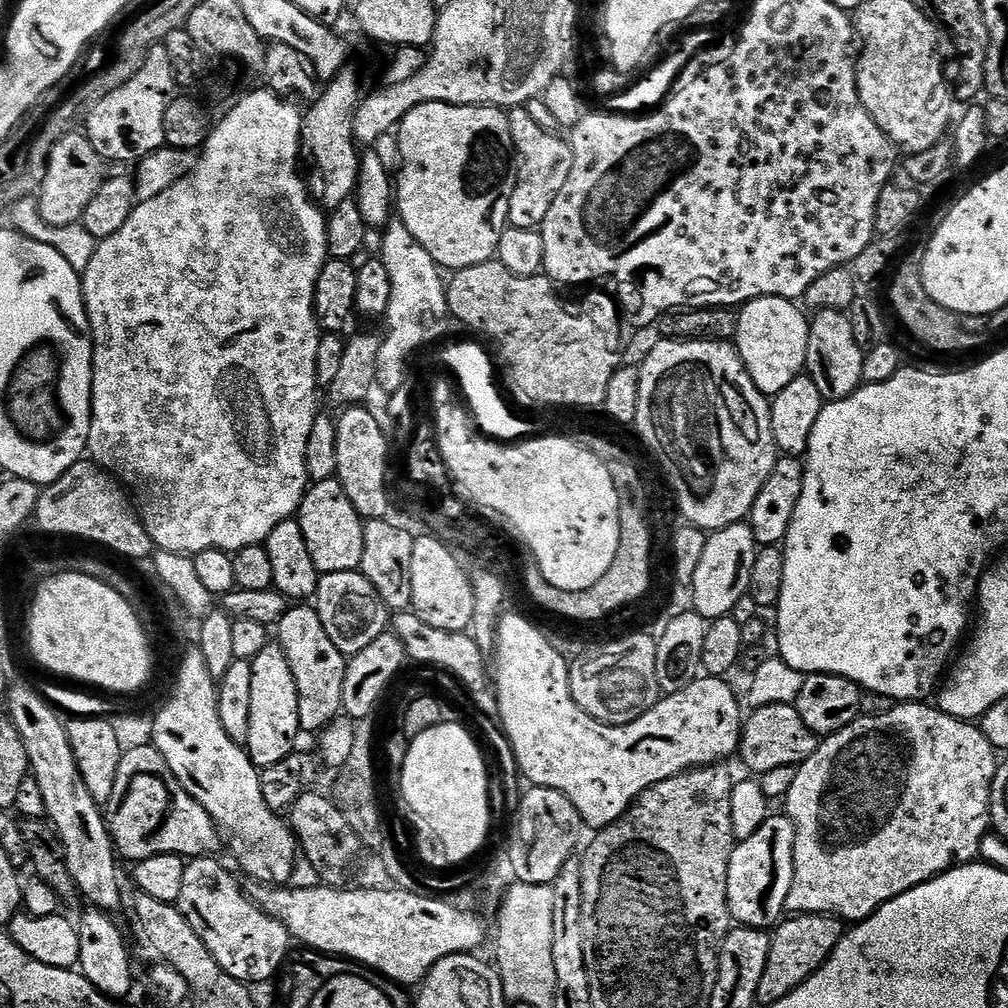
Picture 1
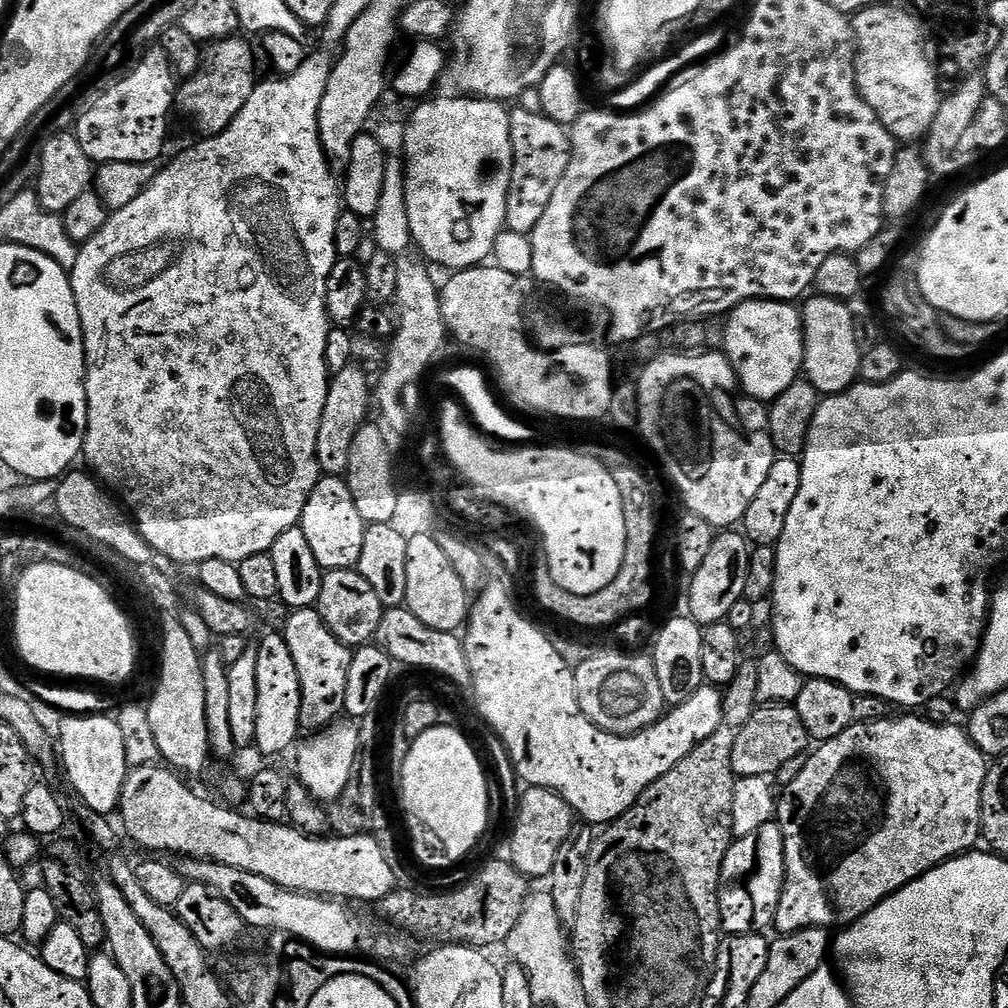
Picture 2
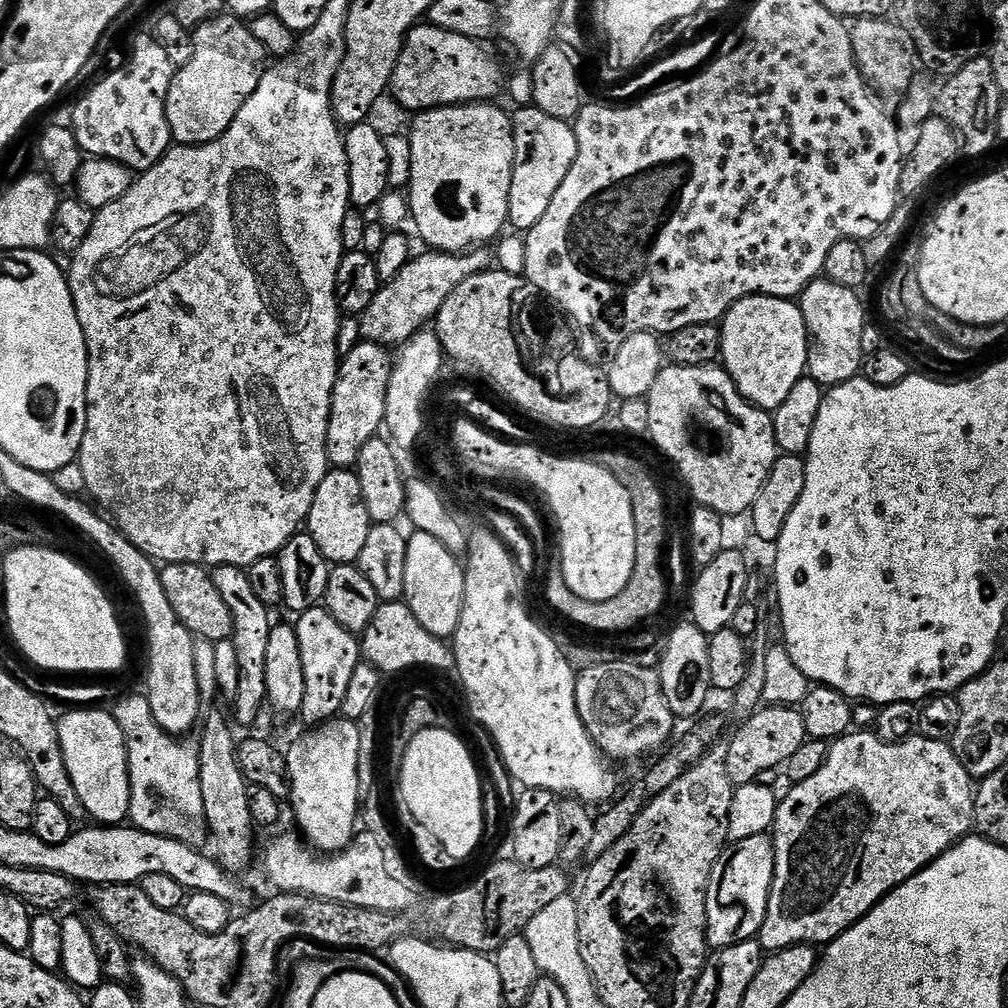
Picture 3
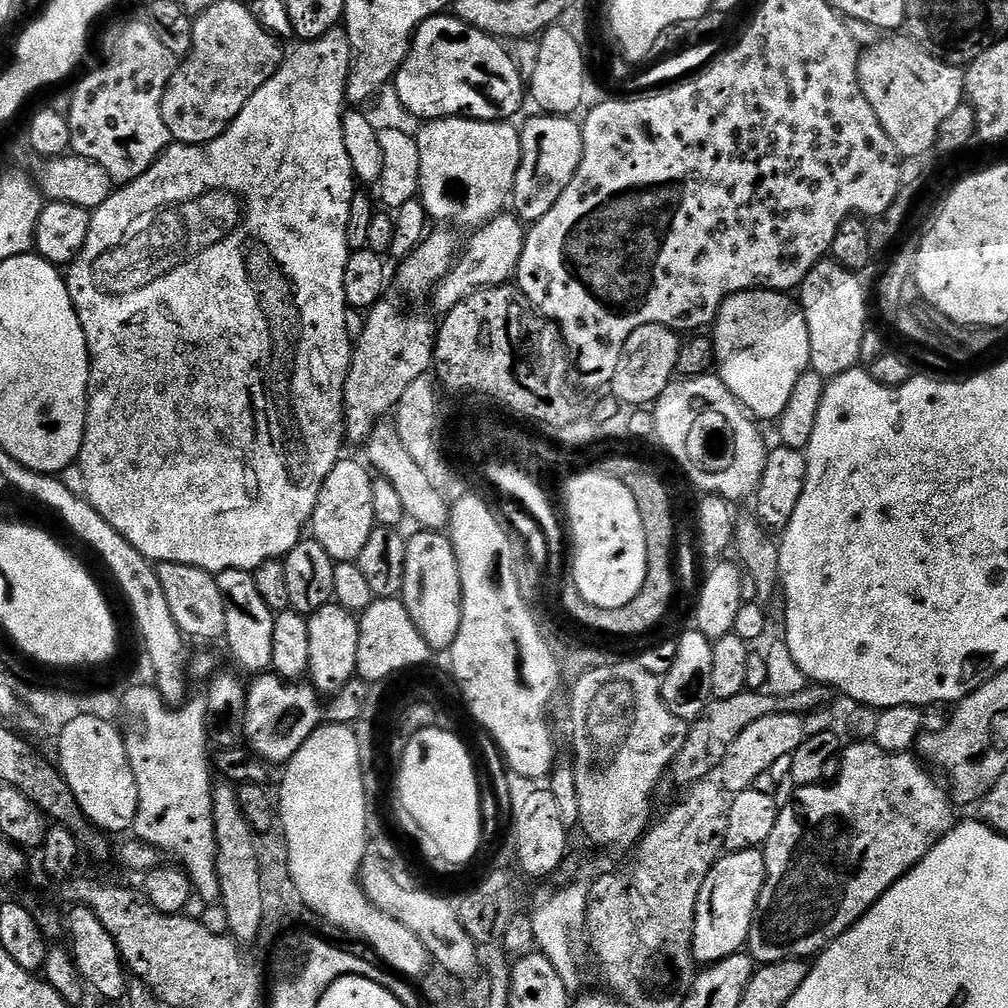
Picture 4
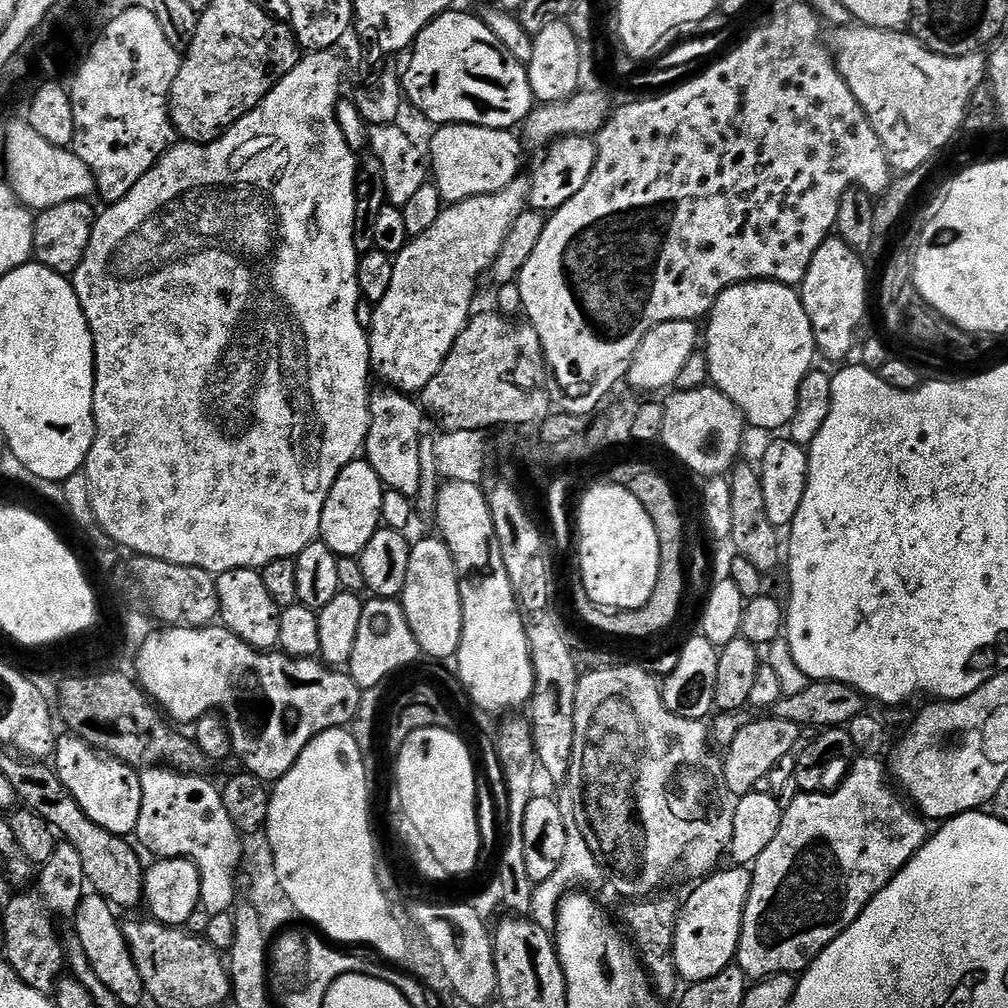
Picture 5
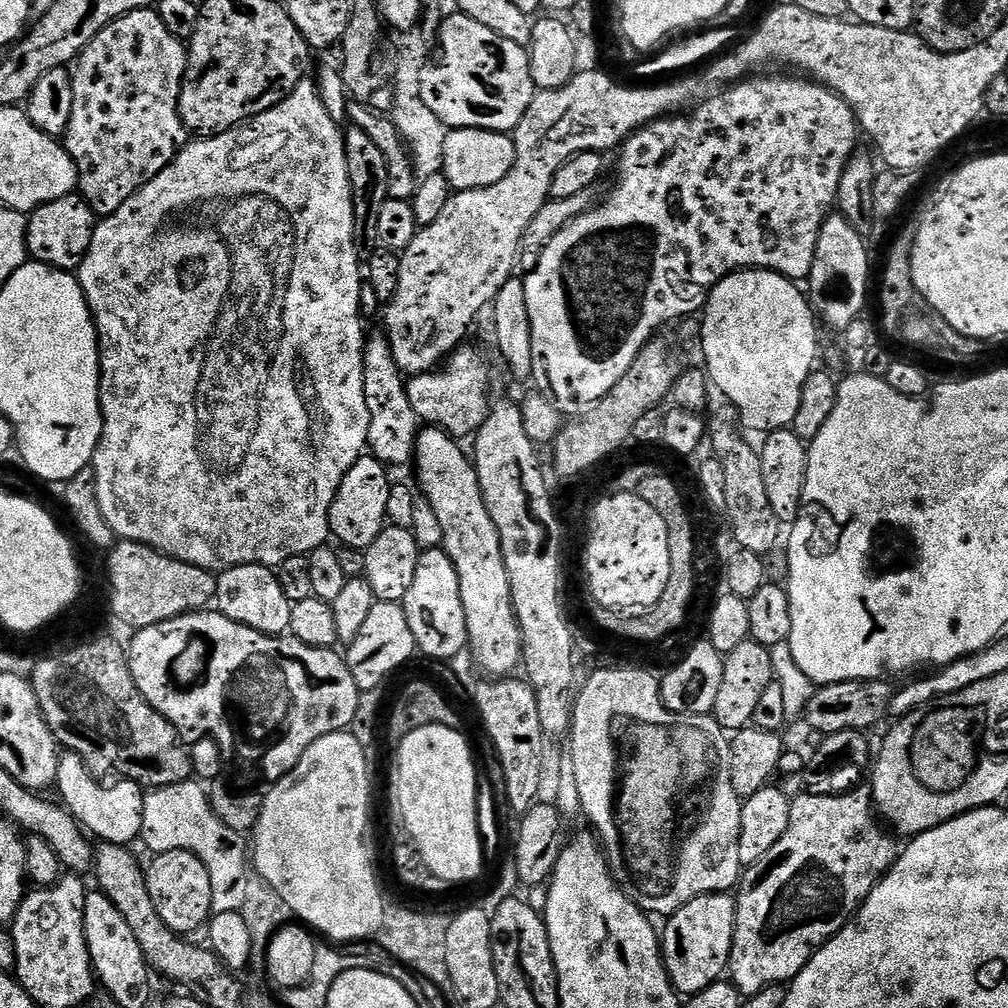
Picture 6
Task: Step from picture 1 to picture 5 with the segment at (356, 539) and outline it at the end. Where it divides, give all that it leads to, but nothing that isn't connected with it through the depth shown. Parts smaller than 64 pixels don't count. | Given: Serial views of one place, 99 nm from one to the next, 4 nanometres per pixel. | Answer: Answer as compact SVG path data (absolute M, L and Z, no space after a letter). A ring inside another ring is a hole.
M357 458L351 460L338 474L334 486L330 486L330 494L326 494L326 506L322 506L322 522L320 523L319 539L334 555L339 557L359 557L362 550L366 550L366 542L374 538L374 534L382 527L382 498L385 494L384 483L374 474L374 466L370 466L367 460Z

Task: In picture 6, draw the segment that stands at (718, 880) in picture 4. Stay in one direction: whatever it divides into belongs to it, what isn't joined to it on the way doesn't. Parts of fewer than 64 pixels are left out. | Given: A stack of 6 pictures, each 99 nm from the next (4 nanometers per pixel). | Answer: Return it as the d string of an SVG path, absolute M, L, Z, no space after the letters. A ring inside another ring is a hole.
M715 892L694 898L667 917L665 924L668 925L662 928L664 965L681 997L696 996L725 975L736 925L736 902L731 895Z

